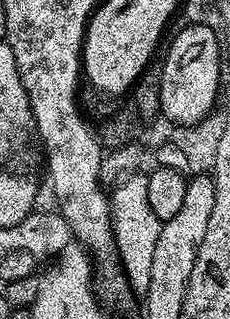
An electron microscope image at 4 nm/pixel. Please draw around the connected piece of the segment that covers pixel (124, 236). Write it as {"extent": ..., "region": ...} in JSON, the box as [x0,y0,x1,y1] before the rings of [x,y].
{"extent":[110,172,163,292],"region":[[[135,172],[124,177],[119,187],[110,191],[111,223],[115,233],[115,249],[119,251],[119,261],[127,281],[135,292],[146,292],[149,288],[149,271],[153,268],[153,248],[157,248],[157,236],[161,236],[163,223],[157,212],[149,206],[149,184],[147,174]]]}

